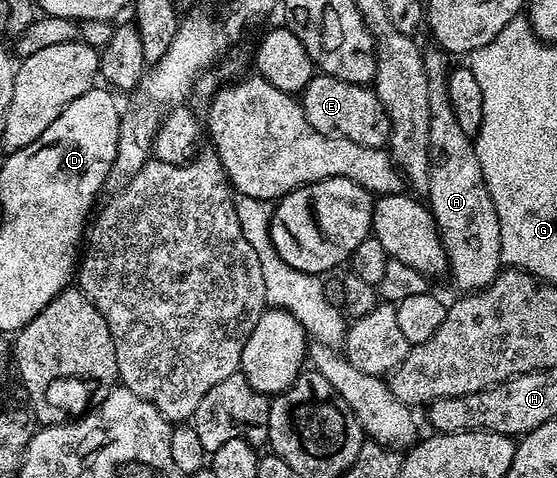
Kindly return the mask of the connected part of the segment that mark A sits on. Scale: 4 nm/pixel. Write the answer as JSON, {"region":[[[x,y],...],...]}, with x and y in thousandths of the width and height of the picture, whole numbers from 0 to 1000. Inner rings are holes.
{"region":[[[781,107],[759,115],[772,226],[772,364],[765,425],[783,458],[783,479],[790,483],[790,504],[804,533],[808,579],[828,603],[824,609],[838,615],[874,603],[901,567],[898,467],[880,397],[873,397],[873,372],[865,372],[865,347],[858,347],[849,287],[829,280],[829,264],[822,264],[806,209],[803,119],[795,107]]]}

